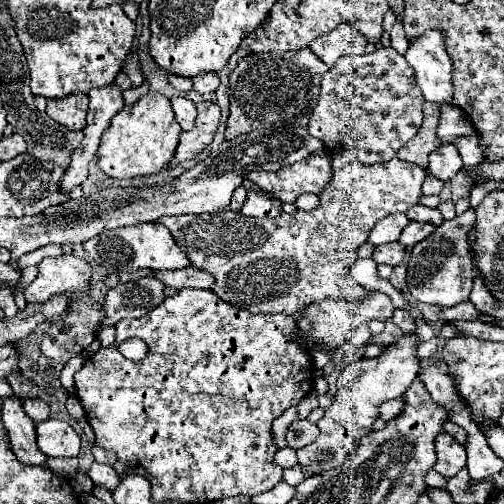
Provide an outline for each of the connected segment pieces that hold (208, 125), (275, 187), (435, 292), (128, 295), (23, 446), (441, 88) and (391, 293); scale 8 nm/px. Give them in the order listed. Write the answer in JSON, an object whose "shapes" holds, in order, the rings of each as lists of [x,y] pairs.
{"shapes":[[[[201,102],[197,104],[197,118],[195,118],[195,128],[189,132],[183,132],[179,136],[179,146],[169,162],[169,168],[179,166],[185,160],[197,158],[211,142],[219,126],[219,106],[215,102]]],[[[319,150],[319,152],[303,158],[301,162],[295,162],[293,166],[285,166],[285,168],[281,168],[281,170],[277,170],[277,172],[255,170],[255,172],[249,172],[247,176],[243,174],[243,178],[247,178],[249,182],[253,182],[253,184],[257,184],[257,186],[261,186],[261,188],[277,194],[277,198],[279,198],[281,202],[295,202],[295,198],[297,198],[299,194],[305,194],[305,192],[319,194],[319,192],[327,186],[327,182],[331,180],[331,164],[329,164],[329,162],[331,162],[329,154],[325,154],[323,150]]],[[[469,208],[467,212],[455,216],[453,220],[445,220],[429,238],[413,246],[407,266],[407,286],[417,302],[435,306],[457,306],[469,300],[475,272],[471,264],[467,236],[473,228],[475,228],[475,210]]],[[[155,276],[141,278],[137,282],[125,282],[109,290],[105,298],[105,320],[101,326],[115,326],[123,318],[141,318],[151,308],[157,308],[165,300],[165,284]]],[[[7,398],[3,402],[3,422],[15,456],[23,464],[45,464],[47,456],[35,444],[35,422],[23,412],[21,400]]],[[[429,30],[421,38],[409,44],[405,54],[407,64],[415,70],[417,86],[421,88],[425,100],[435,104],[453,104],[453,84],[451,84],[451,60],[445,52],[443,34]]],[[[357,258],[355,264],[351,266],[351,276],[353,276],[361,286],[387,294],[387,296],[391,298],[391,304],[393,304],[395,308],[403,308],[403,310],[409,308],[409,304],[407,304],[407,300],[403,300],[401,292],[397,292],[397,290],[389,284],[389,280],[381,280],[381,278],[377,276],[377,264],[373,262],[373,258]]]]}

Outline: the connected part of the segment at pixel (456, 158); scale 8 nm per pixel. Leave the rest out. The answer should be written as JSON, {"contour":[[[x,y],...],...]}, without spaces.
{"contour":[[[441,144],[429,156],[429,172],[443,182],[451,180],[461,168],[463,168],[463,162],[461,162],[461,156],[453,144]]]}

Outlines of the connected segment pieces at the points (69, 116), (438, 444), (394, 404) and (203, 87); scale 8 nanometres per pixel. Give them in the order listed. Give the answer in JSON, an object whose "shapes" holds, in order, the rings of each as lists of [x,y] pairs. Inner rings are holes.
{"shapes":[[[[71,94],[65,98],[49,100],[47,102],[47,114],[61,126],[69,130],[83,130],[85,128],[85,116],[87,116],[87,94]]],[[[441,430],[435,438],[435,448],[437,448],[437,462],[433,470],[439,472],[443,478],[453,478],[461,468],[465,468],[467,452],[451,434]]],[[[395,398],[395,400],[387,400],[381,404],[381,418],[393,420],[395,416],[399,416],[399,412],[403,412],[403,398]]],[[[209,72],[209,74],[199,74],[193,78],[193,90],[205,94],[205,92],[215,92],[219,86],[219,76]]]]}

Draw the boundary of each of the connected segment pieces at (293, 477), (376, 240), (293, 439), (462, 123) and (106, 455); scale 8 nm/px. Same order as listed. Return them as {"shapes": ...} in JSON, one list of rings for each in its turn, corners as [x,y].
{"shapes":[[[[293,466],[293,468],[283,470],[283,480],[285,480],[287,484],[291,484],[291,486],[301,484],[303,478],[305,478],[305,476],[303,476],[303,472],[301,472],[301,466]]],[[[391,214],[375,224],[375,228],[369,234],[369,242],[375,246],[395,242],[399,240],[399,234],[407,224],[409,224],[409,218],[405,214]]],[[[297,420],[297,422],[289,424],[289,428],[287,428],[287,446],[297,450],[297,448],[303,448],[303,446],[315,442],[317,436],[319,436],[317,424],[313,424],[309,420]]],[[[443,106],[437,127],[437,136],[441,142],[449,142],[457,136],[467,136],[471,132],[473,132],[473,124],[468,116],[465,116],[459,108]]],[[[97,444],[93,446],[93,456],[95,456],[95,460],[101,462],[101,464],[109,464],[109,466],[113,466],[113,464],[117,462],[117,456],[115,456],[111,450],[103,450],[103,448],[99,448]]]]}

